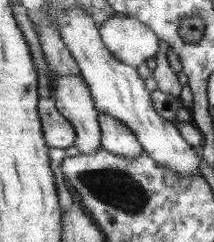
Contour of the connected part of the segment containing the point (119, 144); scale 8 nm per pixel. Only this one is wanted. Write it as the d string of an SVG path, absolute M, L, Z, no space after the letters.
M106 113L99 114L102 126L102 148L121 158L140 158L143 146L131 129Z

